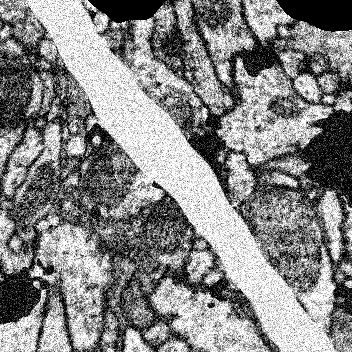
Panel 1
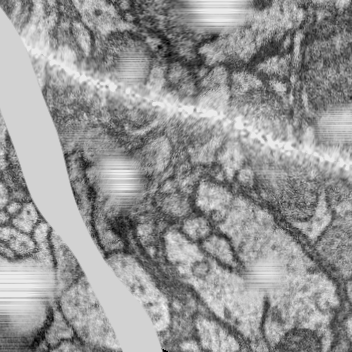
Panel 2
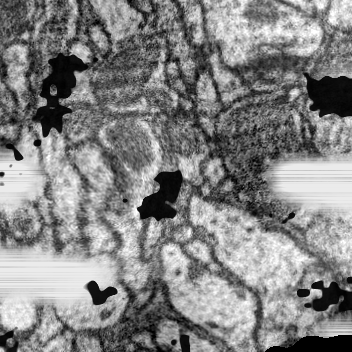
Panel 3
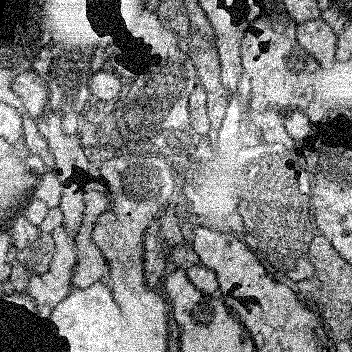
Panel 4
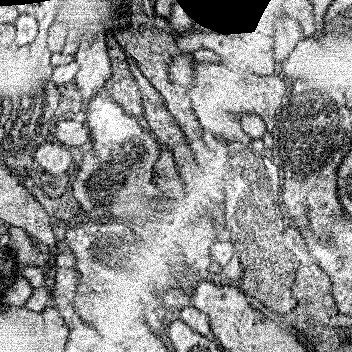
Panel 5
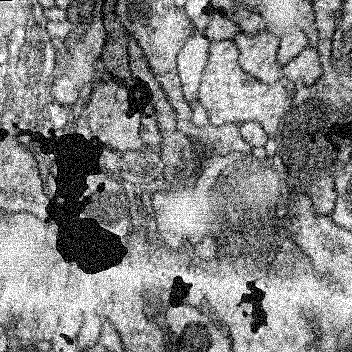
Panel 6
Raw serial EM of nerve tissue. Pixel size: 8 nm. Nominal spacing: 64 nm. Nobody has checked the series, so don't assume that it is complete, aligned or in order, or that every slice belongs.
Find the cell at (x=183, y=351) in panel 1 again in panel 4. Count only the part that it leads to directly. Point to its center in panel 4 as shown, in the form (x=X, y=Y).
(x=205, y=279)

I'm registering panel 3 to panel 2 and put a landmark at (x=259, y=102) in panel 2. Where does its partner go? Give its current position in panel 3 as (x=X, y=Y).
(x=258, y=111)

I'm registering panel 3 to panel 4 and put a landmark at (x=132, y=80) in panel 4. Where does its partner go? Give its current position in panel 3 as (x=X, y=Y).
(x=107, y=51)

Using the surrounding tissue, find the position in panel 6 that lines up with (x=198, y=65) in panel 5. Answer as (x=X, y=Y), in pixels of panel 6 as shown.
(x=211, y=44)

